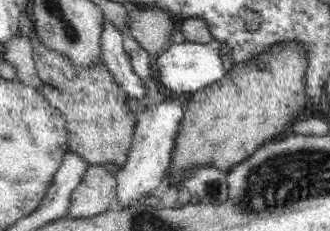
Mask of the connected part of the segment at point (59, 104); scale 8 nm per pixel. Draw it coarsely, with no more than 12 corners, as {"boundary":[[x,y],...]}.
{"boundary":[[34,27],[35,90],[67,152],[122,167],[136,120],[105,61],[77,67]]}

